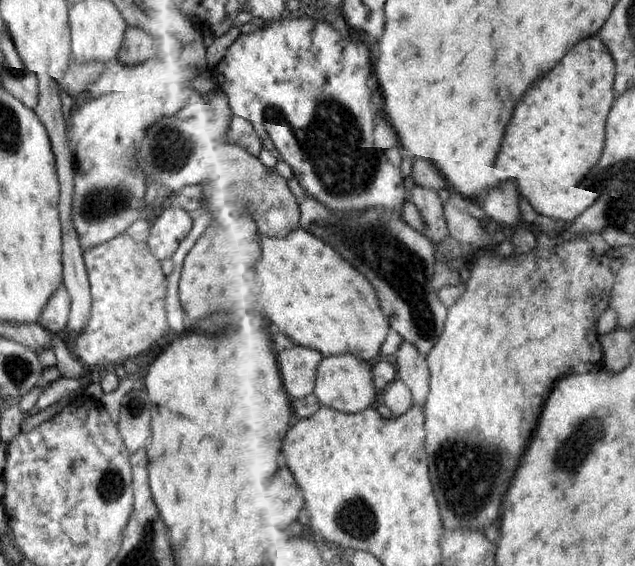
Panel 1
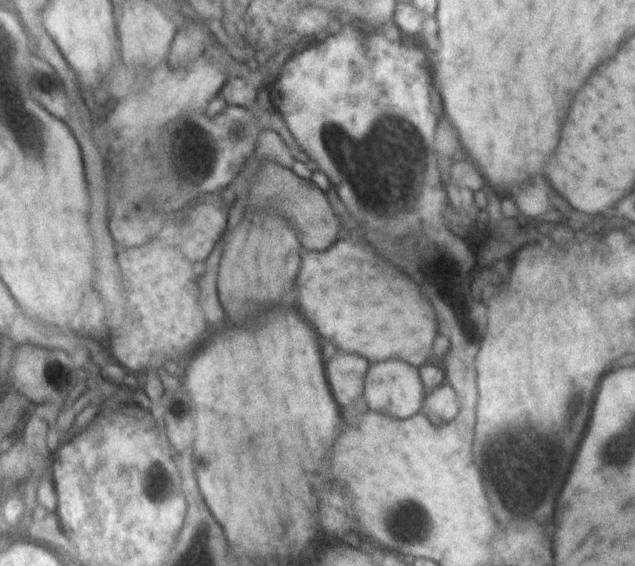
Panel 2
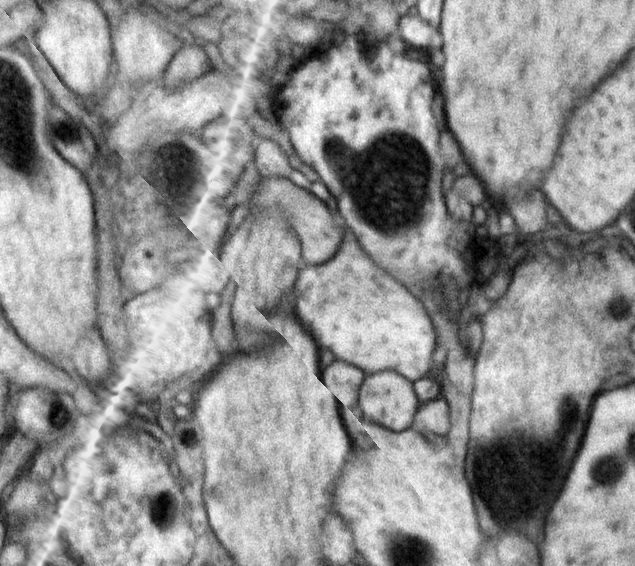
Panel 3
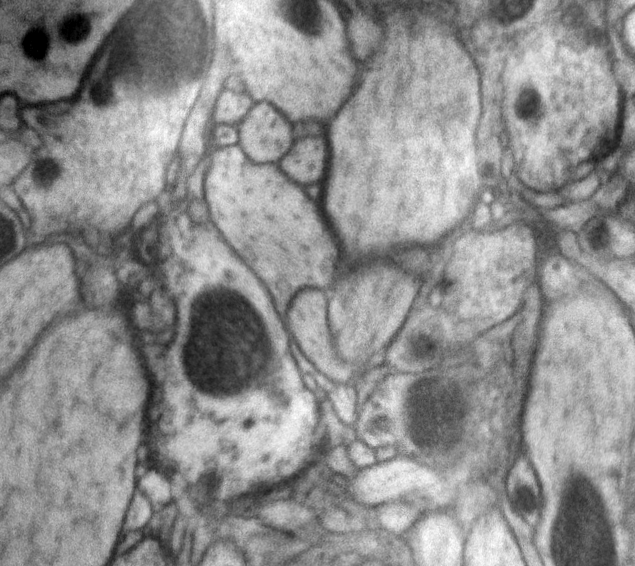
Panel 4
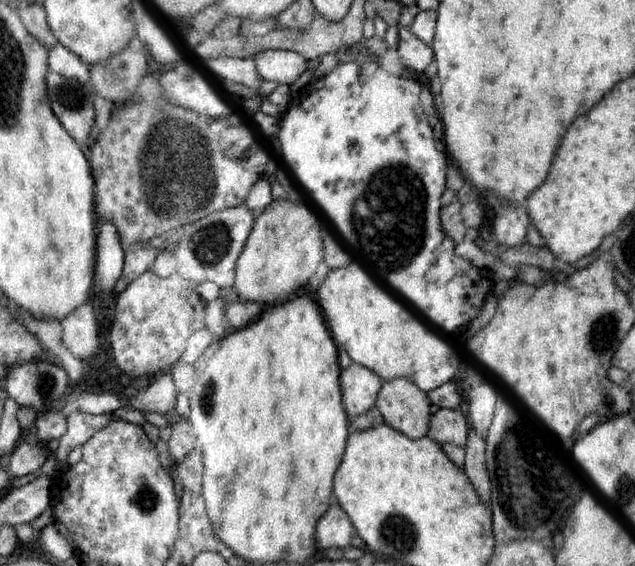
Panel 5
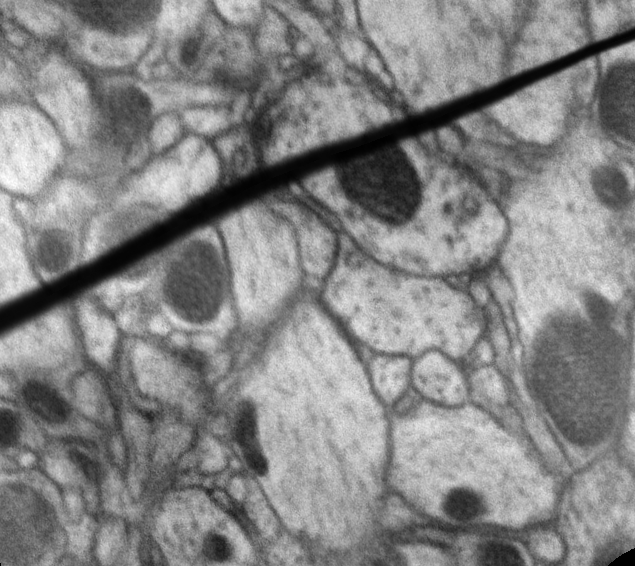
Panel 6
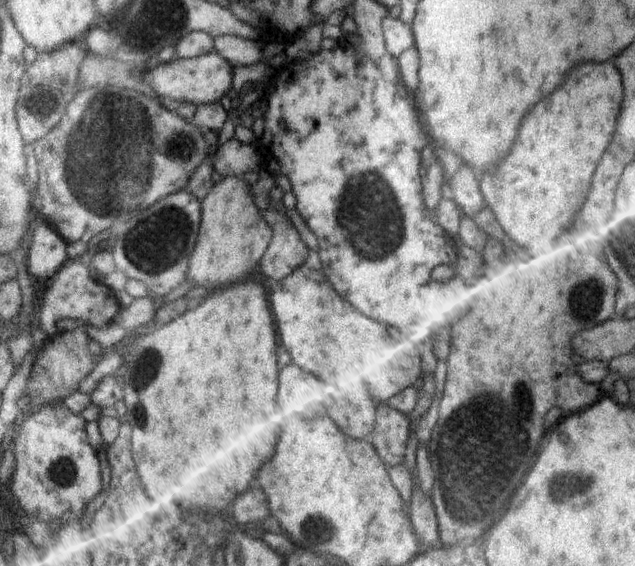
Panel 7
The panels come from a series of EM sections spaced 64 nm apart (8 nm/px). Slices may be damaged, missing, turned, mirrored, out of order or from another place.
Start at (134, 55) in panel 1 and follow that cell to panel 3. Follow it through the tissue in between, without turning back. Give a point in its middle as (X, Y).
(190, 64)

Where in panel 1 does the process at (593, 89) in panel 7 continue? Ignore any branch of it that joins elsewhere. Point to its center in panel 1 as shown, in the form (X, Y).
(558, 135)

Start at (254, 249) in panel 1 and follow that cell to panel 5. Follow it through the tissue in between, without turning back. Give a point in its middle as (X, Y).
(285, 248)

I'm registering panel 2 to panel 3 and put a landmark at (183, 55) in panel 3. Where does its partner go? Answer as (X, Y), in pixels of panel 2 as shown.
(186, 30)

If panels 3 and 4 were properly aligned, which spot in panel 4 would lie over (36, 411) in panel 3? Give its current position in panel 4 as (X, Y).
(614, 235)

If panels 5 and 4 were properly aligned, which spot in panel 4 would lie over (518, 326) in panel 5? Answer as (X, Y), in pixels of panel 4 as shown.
(117, 201)

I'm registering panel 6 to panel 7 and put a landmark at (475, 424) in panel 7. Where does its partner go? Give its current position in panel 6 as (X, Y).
(559, 343)

